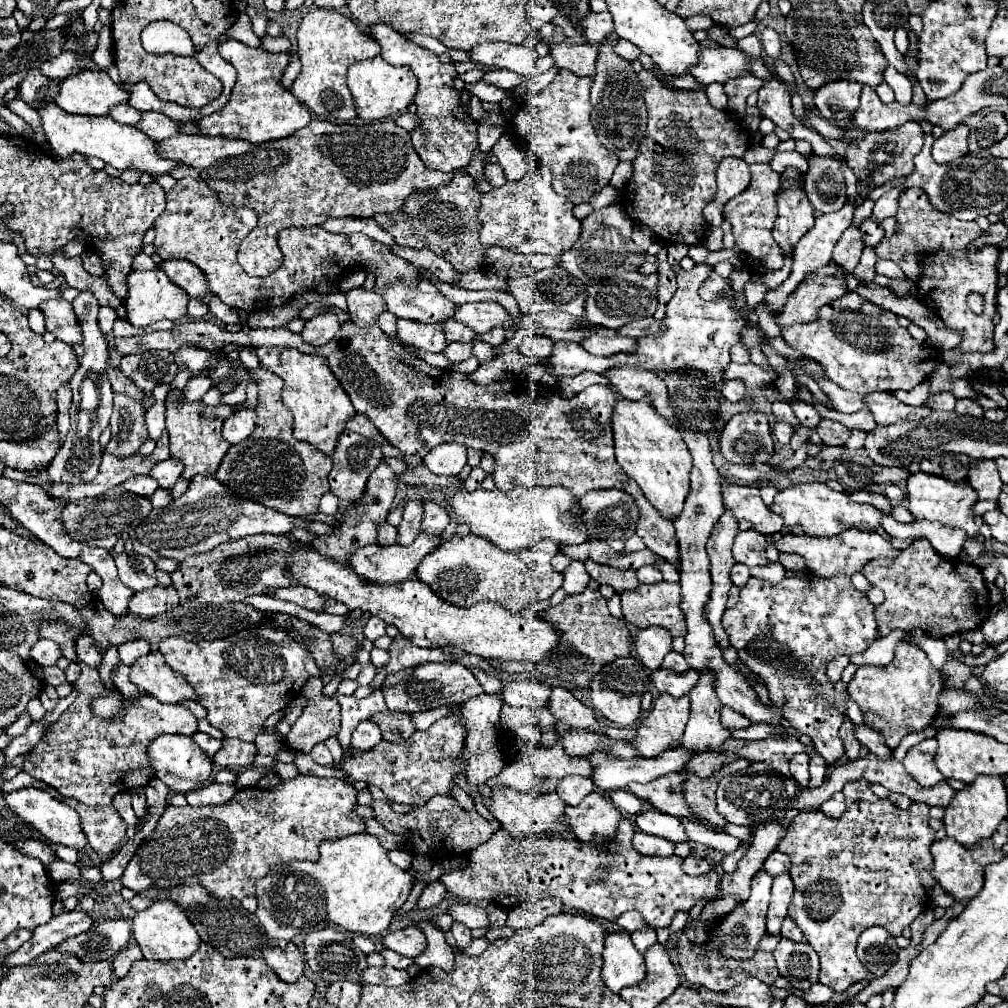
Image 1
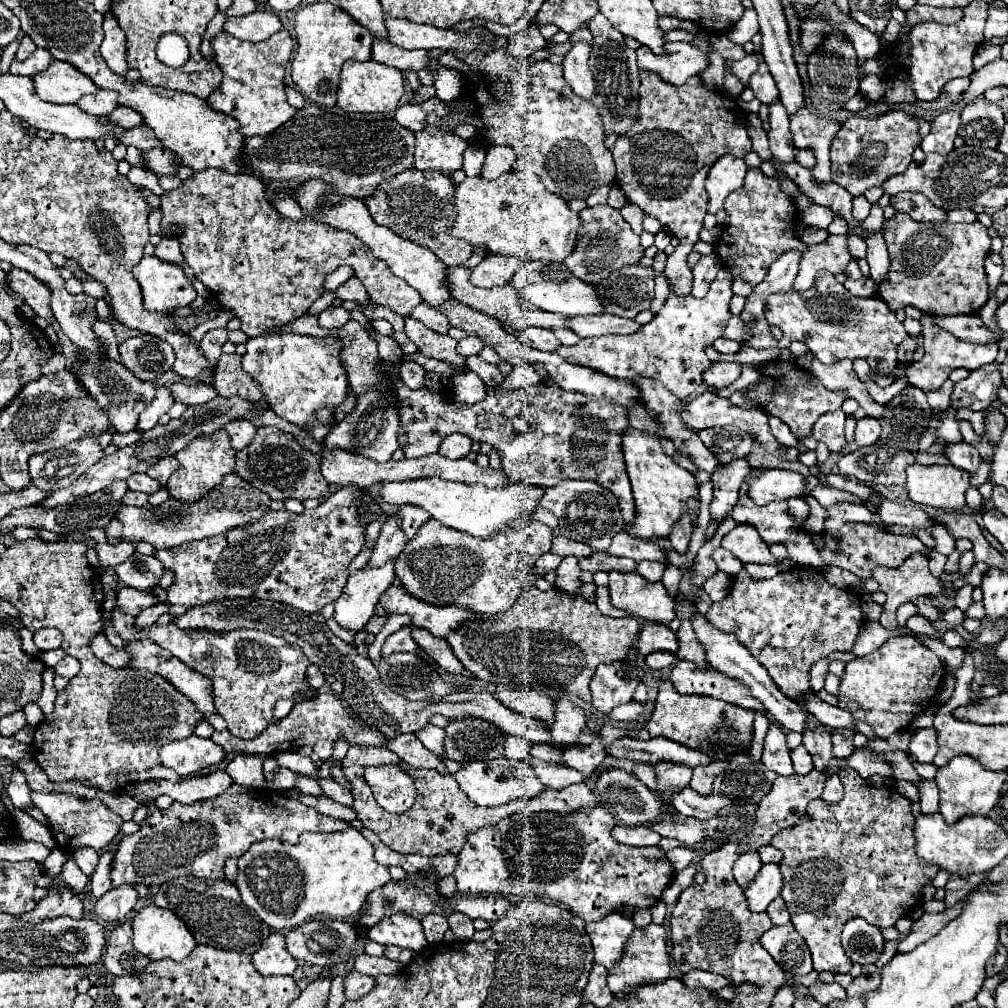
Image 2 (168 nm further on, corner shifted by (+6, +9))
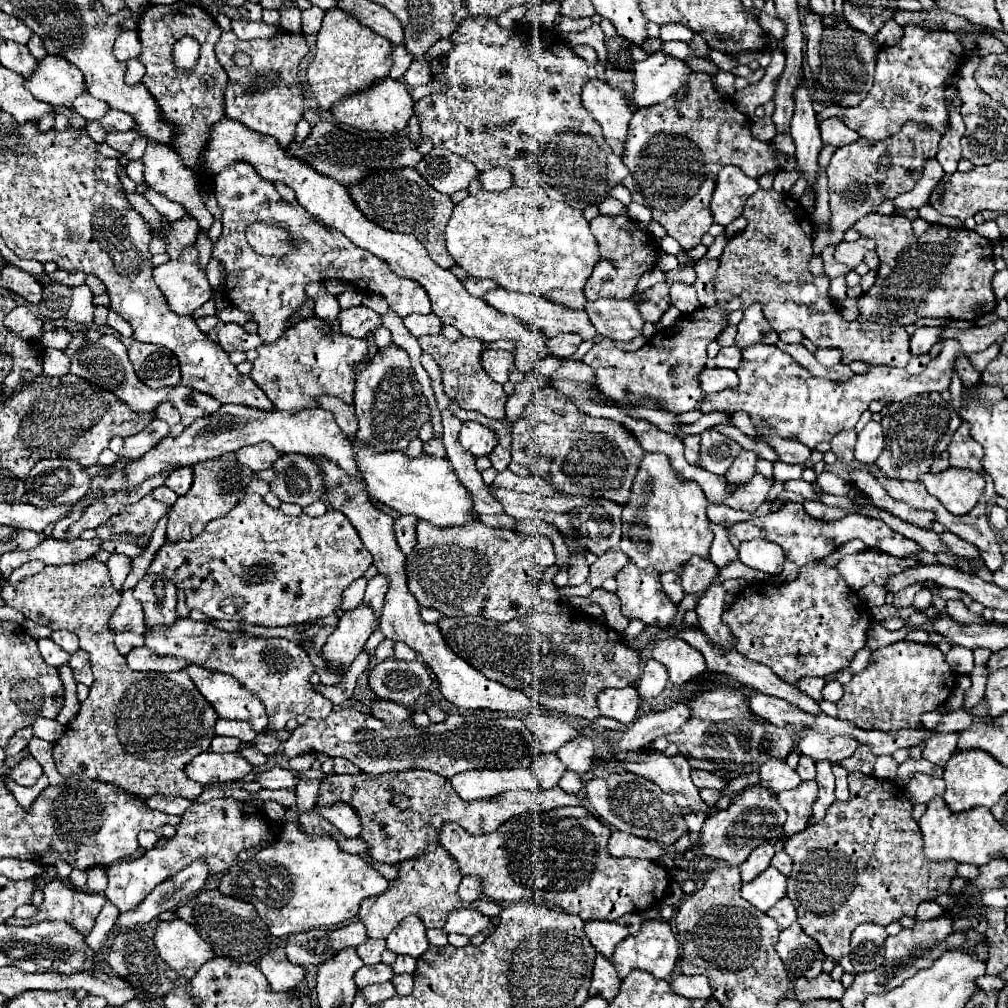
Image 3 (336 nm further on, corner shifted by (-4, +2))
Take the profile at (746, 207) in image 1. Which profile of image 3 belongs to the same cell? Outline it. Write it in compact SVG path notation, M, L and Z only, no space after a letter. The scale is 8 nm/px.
M759 188L745 204L743 216L747 218L747 228L733 236L721 258L719 258L719 274L715 280L715 296L717 302L729 302L733 296L741 296L743 308L747 308L753 302L763 304L763 314L769 320L769 324L777 330L799 330L805 338L809 338L817 348L839 348L843 352L841 364L851 364L853 360L863 360L871 364L887 364L887 366L907 366L911 358L909 350L909 334L905 332L903 326L893 326L893 324L877 324L877 322L847 322L835 304L835 300L829 294L829 276L813 276L809 272L809 260L813 258L813 224L805 212L805 208L787 196L787 192L777 192L777 190L763 190Z

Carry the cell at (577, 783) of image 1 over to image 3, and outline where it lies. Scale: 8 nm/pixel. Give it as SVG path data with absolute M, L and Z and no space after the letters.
M551 752L551 754L539 754L533 764L531 764L531 770L539 782L539 786L543 790L549 790L553 786L557 786L557 782L561 780L563 772L565 772L565 766L561 764L561 760Z

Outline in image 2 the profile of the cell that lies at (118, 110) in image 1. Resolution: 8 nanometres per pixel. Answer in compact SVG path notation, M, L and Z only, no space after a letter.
M99 89L91 95L85 95L79 99L77 103L81 107L81 111L89 111L89 115L109 115L109 111L113 111L119 103L117 103L117 93L115 91L105 91Z

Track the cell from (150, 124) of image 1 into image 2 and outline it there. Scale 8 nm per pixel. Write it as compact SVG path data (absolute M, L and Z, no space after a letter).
M117 107L117 109L113 109L107 115L107 119L111 123L117 123L123 129L131 129L131 127L137 127L139 123L143 123L143 117L137 111L131 111L129 107Z

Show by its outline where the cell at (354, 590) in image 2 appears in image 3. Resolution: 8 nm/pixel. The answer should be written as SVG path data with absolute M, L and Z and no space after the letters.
M361 602L357 608L347 610L335 632L323 646L323 658L331 662L329 670L343 670L351 666L355 656L365 646L367 638L377 630L377 618L371 606Z

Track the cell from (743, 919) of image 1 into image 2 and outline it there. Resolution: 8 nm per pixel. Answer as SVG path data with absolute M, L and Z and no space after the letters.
M747 851L745 855L741 855L735 865L733 865L733 877L735 881L745 889L749 885L751 879L755 879L755 875L759 873L761 869L761 859L759 859L759 853L757 851Z

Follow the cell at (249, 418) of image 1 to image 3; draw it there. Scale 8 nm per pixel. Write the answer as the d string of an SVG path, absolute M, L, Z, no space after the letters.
M259 442L253 446L243 446L237 450L239 464L249 466L253 472L271 468L271 464L279 458L279 452L269 442Z

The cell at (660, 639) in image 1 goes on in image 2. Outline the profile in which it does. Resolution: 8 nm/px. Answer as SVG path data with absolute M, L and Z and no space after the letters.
M647 623L637 639L637 649L641 655L649 655L655 651L677 653L677 635L663 623Z

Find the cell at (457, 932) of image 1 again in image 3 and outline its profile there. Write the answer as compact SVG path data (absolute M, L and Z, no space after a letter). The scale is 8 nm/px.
M463 908L463 910L451 912L451 918L447 918L445 930L473 938L479 932L485 932L489 926L491 926L491 920L487 916L483 916L473 908Z

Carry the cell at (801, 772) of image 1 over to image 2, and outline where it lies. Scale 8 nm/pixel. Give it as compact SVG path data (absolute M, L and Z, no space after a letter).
M771 723L769 731L767 731L761 761L767 769L775 771L777 775L793 775L795 773L787 743L785 743L785 733L781 731L781 727L777 723Z

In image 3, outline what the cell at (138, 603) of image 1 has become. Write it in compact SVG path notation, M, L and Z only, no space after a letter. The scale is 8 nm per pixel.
M127 590L121 594L123 600L119 604L119 608L115 610L115 614L111 616L109 626L115 632L123 632L123 630L131 630L135 634L143 634L145 628L145 614L141 608L141 602L133 598L133 592Z

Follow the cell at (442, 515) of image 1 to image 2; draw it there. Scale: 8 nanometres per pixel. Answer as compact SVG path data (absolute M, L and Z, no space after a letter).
M413 505L399 507L399 511L395 515L401 521L401 529L407 539L413 539L417 535L419 527L429 519L429 515L421 507L413 507Z

